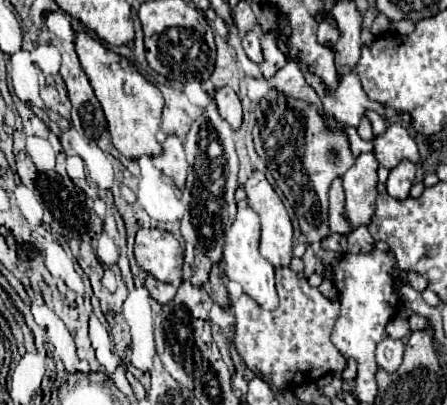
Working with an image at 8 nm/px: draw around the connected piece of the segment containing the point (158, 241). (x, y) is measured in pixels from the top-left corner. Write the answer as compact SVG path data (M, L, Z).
M141 228L135 236L135 260L139 268L155 276L159 282L181 282L183 248L171 232L157 228Z

